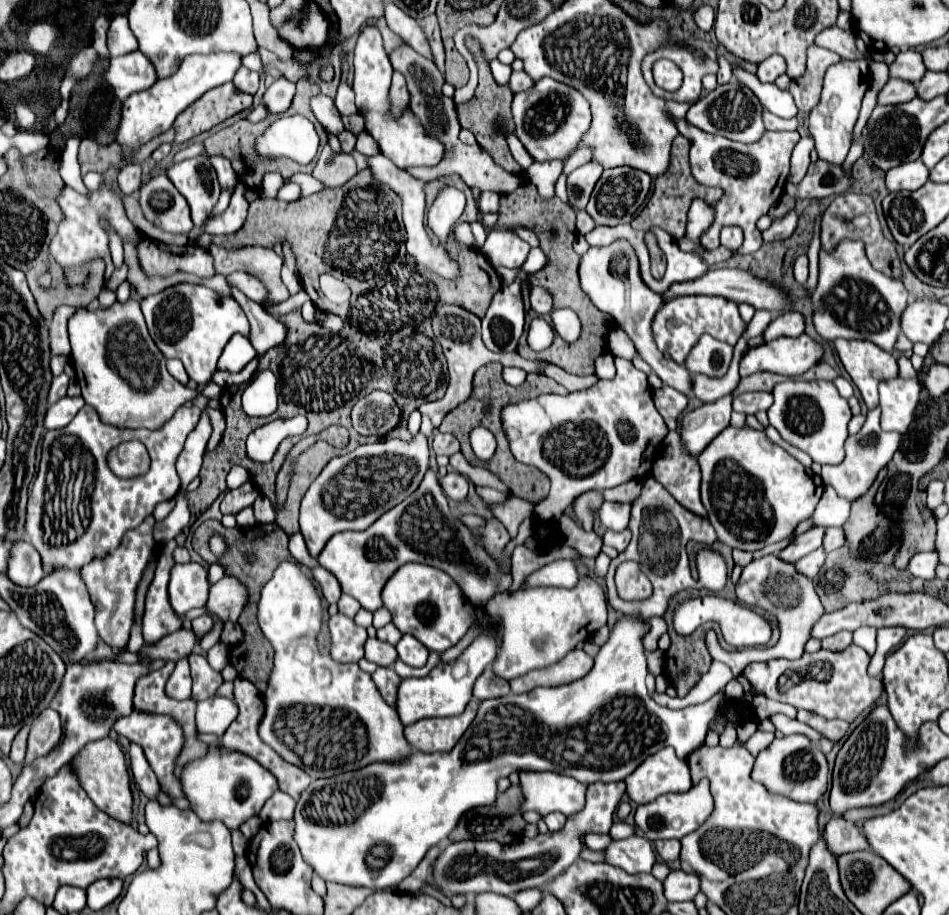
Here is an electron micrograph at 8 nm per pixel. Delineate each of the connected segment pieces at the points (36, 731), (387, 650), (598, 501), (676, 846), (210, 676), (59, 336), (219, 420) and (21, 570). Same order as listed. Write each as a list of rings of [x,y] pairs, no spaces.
[[[48,708],[40,716],[36,716],[30,728],[30,736],[28,736],[26,764],[36,760],[38,756],[48,754],[60,742],[60,736],[62,736],[62,722],[56,710]]]
[[[368,638],[364,648],[366,648],[366,660],[370,660],[378,666],[392,666],[398,658],[396,648],[392,644],[378,640],[378,638]]]
[[[596,490],[584,492],[584,494],[580,494],[580,498],[576,498],[576,502],[572,502],[574,516],[582,524],[584,530],[592,530],[594,516],[598,514],[602,504],[604,504],[604,496],[602,496],[602,492],[596,492]]]
[[[656,840],[656,852],[664,862],[674,862],[680,856],[680,840]]]
[[[194,652],[190,654],[190,670],[192,670],[192,682],[194,682],[192,698],[198,702],[214,696],[218,686],[224,682],[222,674],[216,672],[208,664],[206,656],[202,656],[202,654],[194,654]]]
[[[60,306],[53,314],[52,324],[50,324],[50,346],[54,354],[68,354],[70,344],[68,344],[68,318],[76,312],[76,308],[70,306]]]
[[[206,408],[206,412],[210,414],[210,420],[212,420],[212,436],[208,440],[208,450],[212,452],[218,444],[220,444],[220,438],[224,434],[224,418],[222,418],[222,412],[220,410],[212,410],[212,408]]]
[[[20,540],[16,542],[16,546],[12,546],[6,574],[18,586],[36,586],[42,580],[44,572],[42,572],[40,554],[30,542]]]

